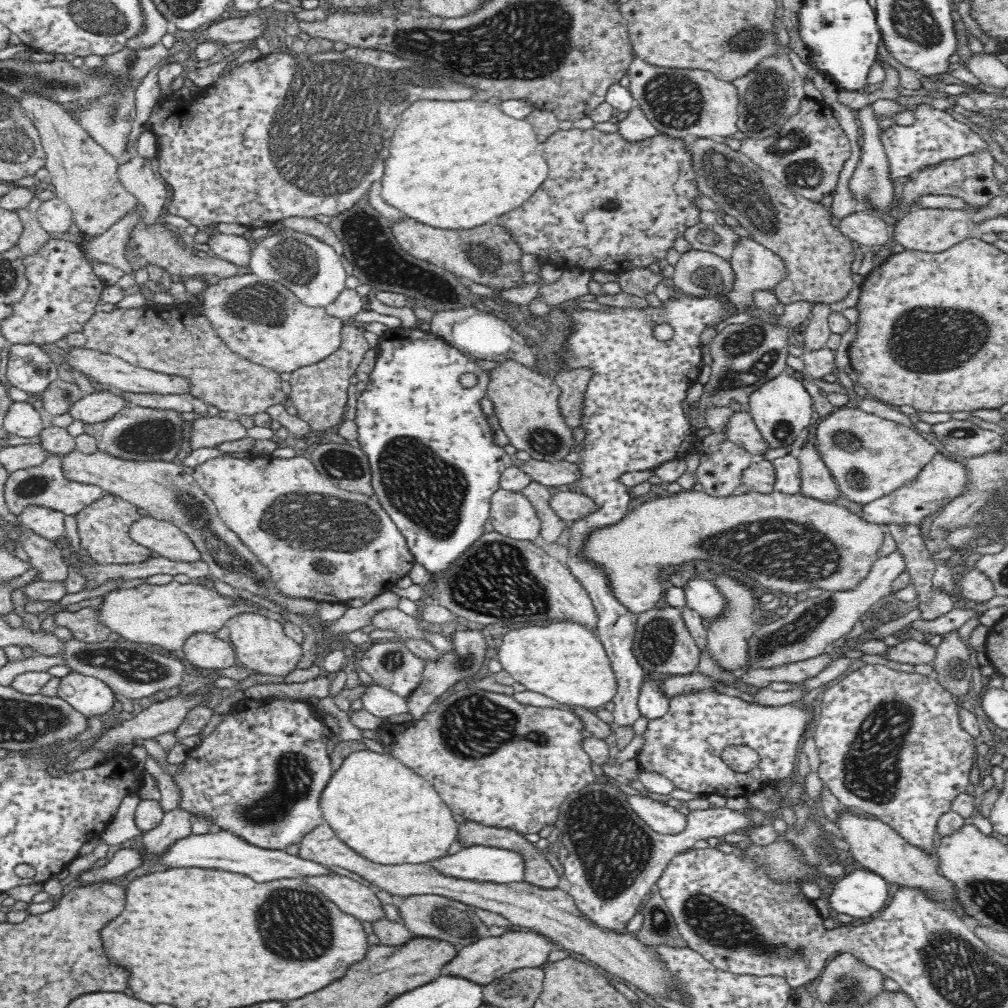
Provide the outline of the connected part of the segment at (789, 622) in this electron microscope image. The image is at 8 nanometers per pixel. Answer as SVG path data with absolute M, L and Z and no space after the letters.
M897 549L874 562L870 574L854 590L824 591L818 597L798 599L784 618L755 628L755 634L749 640L750 669L774 668L824 654L827 645L848 635L861 616L870 610L872 604L892 592L891 584L904 571L906 555Z

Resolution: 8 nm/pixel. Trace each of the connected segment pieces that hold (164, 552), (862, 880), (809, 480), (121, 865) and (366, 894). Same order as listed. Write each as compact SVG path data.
M149 515L130 526L130 537L138 544L152 549L158 556L174 562L202 560L202 554L190 535L170 522L156 520Z
M854 867L853 870L837 879L832 893L827 897L835 914L848 914L852 918L868 918L868 916L878 915L886 906L888 882L881 874L876 874L870 869Z
M801 441L800 445L798 460L800 461L801 487L799 493L828 504L836 502L840 498L840 489L832 473L815 452L815 446L813 443Z
M124 845L124 848L115 852L113 858L104 866L90 869L79 875L80 884L86 885L96 882L106 882L140 868L145 862L145 856L131 846Z
M334 874L304 880L322 891L340 910L362 922L372 923L387 919L384 905L378 899L376 890L350 877Z

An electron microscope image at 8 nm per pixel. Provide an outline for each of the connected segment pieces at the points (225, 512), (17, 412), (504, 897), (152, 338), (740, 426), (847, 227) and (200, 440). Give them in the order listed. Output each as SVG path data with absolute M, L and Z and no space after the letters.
M270 454L248 458L218 456L194 467L191 476L211 498L222 522L272 571L272 579L282 593L326 603L344 603L354 598L372 600L395 588L397 580L408 575L414 566L414 557L405 538L377 498L332 484L302 455L292 458L277 458Z
M32 399L12 402L4 419L5 430L20 438L36 438L44 430L40 411L32 405Z
M326 822L316 826L316 829L302 838L297 855L324 866L350 870L378 885L378 888L389 894L402 897L434 894L455 899L472 908L476 907L501 914L504 918L510 919L512 924L531 928L556 943L559 948L568 950L576 957L598 966L609 976L626 983L639 995L649 996L646 998L650 998L650 1001L651 998L658 998L658 1000L676 1002L676 1004L684 1004L684 1006L694 1002L694 997L684 987L676 987L678 977L668 967L668 963L662 961L658 951L654 951L652 947L640 942L633 934L619 936L609 930L600 930L579 914L572 896L560 888L546 890L525 881L502 885L493 884L493 882L462 881L435 872L433 868L429 868L429 863L396 866L374 864L346 846Z
M199 298L191 300L193 307L173 305L145 305L140 308L116 308L111 312L96 310L86 321L83 331L86 333L86 350L100 354L109 354L122 358L130 364L164 374L184 375L192 381L192 396L207 401L218 410L235 412L240 416L252 416L264 412L274 404L285 404L288 396L284 394L280 375L269 368L254 364L232 352L211 329L207 317L203 316Z
M735 408L732 415L725 433L728 439L745 448L755 459L766 456L770 443L764 439L749 413Z
M861 209L841 219L839 231L851 241L864 246L884 246L889 240L891 228L880 216Z
M202 416L190 422L192 438L190 446L193 450L198 448L214 448L226 442L240 440L247 436L247 430L237 420L226 418Z

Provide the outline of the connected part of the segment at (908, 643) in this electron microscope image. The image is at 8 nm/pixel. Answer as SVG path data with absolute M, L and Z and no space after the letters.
M911 638L901 639L895 647L888 648L885 658L898 663L911 665L932 664L937 658L938 647L932 644L920 643Z

